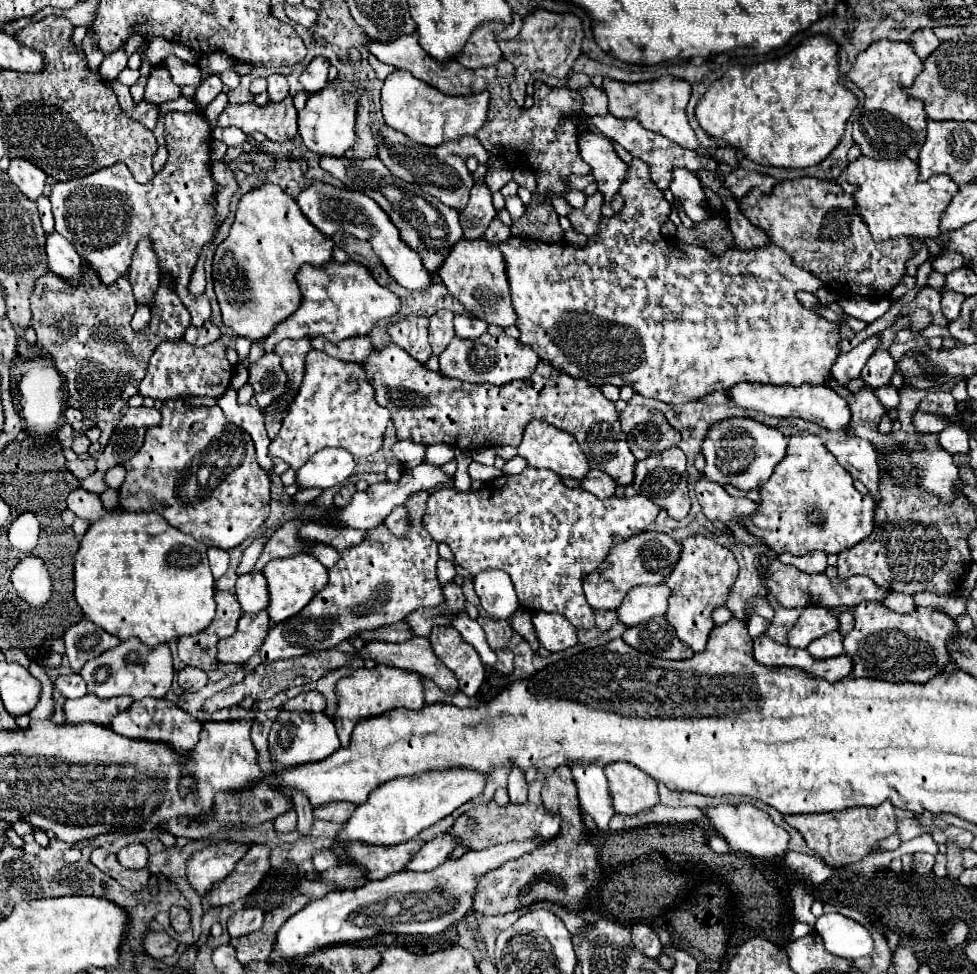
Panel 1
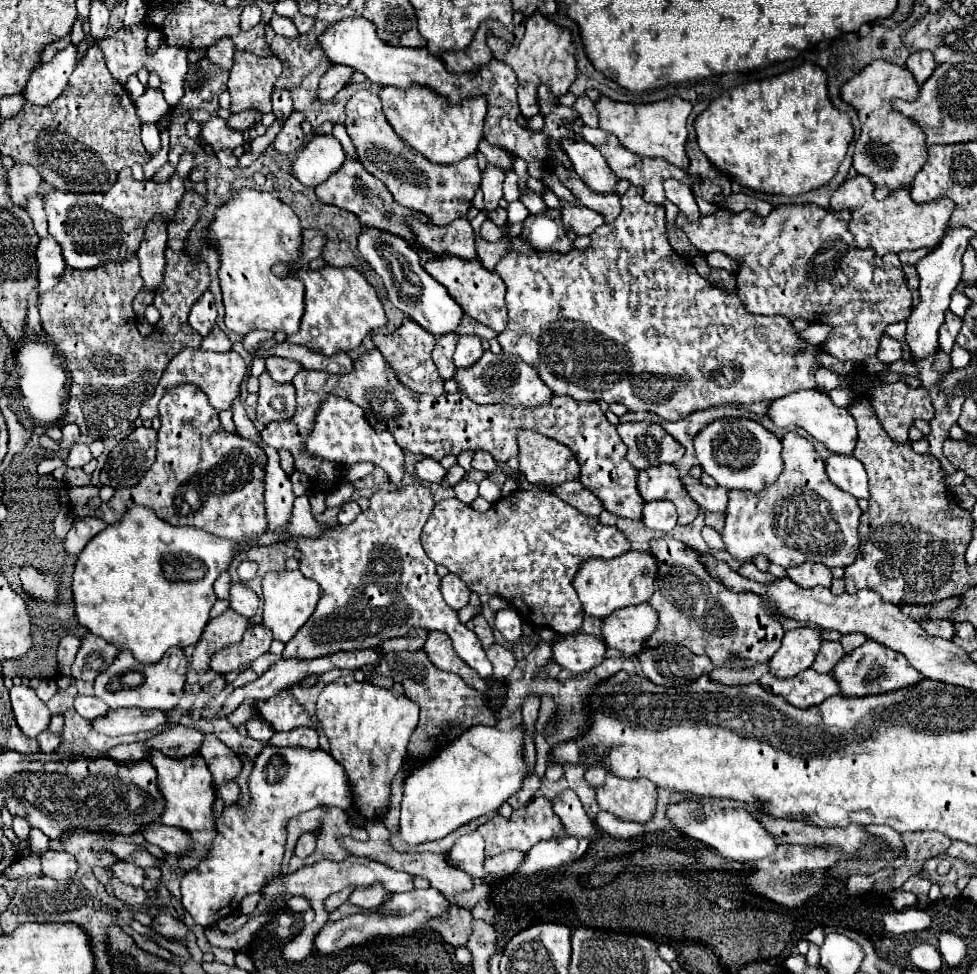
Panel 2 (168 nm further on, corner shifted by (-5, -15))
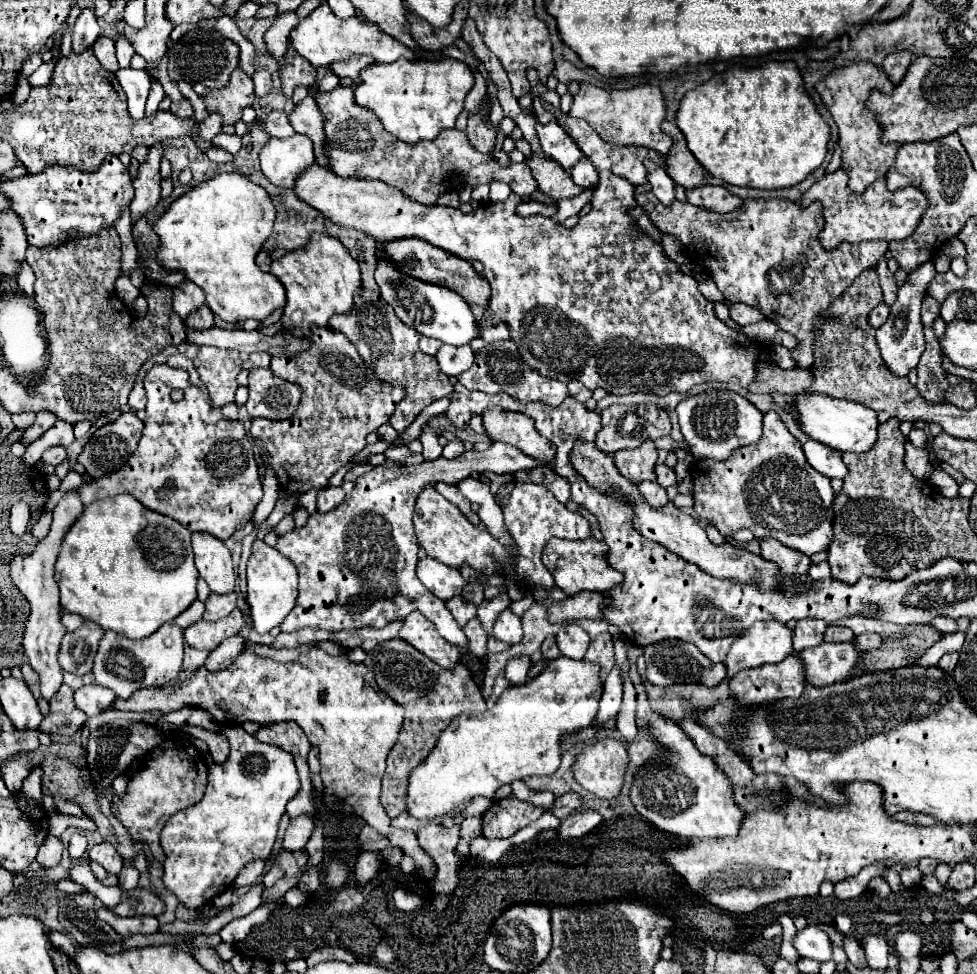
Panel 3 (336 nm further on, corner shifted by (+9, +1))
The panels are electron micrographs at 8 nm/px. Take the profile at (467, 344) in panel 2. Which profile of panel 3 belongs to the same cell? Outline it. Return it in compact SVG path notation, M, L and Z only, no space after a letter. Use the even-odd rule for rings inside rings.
M442 344L442 348L436 354L438 366L446 376L458 376L460 372L468 370L474 362L474 352L468 344L464 346L452 346L452 344Z

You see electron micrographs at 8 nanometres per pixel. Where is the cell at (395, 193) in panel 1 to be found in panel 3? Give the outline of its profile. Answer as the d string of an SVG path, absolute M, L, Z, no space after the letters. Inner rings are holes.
M308 94L290 114L290 124L294 126L296 132L302 132L312 138L314 142L314 154L316 154L316 164L322 168L330 170L328 156L324 154L324 144L326 144L326 134L324 134L324 118L320 108L316 108L316 100L312 94Z

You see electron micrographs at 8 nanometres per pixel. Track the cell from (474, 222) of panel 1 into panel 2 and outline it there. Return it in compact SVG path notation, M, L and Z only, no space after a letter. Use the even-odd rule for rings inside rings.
M488 164L486 170L482 172L482 192L484 192L484 202L486 202L486 212L492 212L494 208L498 208L498 202L502 198L502 182L504 182L504 170Z

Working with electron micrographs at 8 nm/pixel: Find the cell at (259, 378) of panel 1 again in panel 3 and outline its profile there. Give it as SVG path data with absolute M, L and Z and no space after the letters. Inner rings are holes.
M270 368L250 370L248 390L250 396L246 402L246 410L250 418L290 418L300 402L300 388L292 382L274 376Z

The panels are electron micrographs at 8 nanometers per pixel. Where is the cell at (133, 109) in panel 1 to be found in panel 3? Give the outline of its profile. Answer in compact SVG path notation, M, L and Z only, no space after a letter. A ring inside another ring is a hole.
M208 22L206 26L190 30L168 48L168 74L176 74L188 84L202 82L208 88L220 88L228 82L232 68L238 66L238 46L216 32L212 26L214 22Z

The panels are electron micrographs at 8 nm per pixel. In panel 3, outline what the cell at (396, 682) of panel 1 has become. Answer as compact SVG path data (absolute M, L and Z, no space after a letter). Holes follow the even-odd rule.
M320 648L300 654L298 660L290 664L280 664L272 658L256 656L254 652L242 652L226 670L208 672L202 666L184 682L164 688L142 688L128 700L118 698L110 708L124 712L158 710L168 714L186 704L204 708L220 726L238 726L248 720L258 724L268 724L270 720L298 722L310 744L320 748L320 776L324 780L326 804L330 808L340 808L340 804L348 806L374 830L386 836L392 846L412 856L422 878L434 880L436 864L432 856L418 844L414 832L392 828L380 804L380 782L386 768L386 756L396 744L404 708L378 688L370 668L350 662L346 654L328 656Z

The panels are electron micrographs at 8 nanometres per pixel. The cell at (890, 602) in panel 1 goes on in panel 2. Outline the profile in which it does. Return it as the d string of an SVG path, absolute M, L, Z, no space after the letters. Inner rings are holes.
M930 620L930 622L920 622L920 626L932 634L932 636L940 636L940 638L946 638L946 640L952 640L956 636L956 630L954 630L954 624L950 624L948 620Z

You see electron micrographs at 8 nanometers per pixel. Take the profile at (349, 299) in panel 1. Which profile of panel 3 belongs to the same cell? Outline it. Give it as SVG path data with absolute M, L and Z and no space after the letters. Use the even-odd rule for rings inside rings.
M312 234L312 240L298 250L286 252L282 258L274 260L270 266L270 272L282 280L284 288L286 288L286 306L284 306L284 330L292 332L292 336L310 336L310 326L328 326L328 320L334 314L348 314L354 310L354 296L360 292L362 288L362 276L360 276L360 266L358 262L350 256L348 248L338 240L332 238L328 234Z

